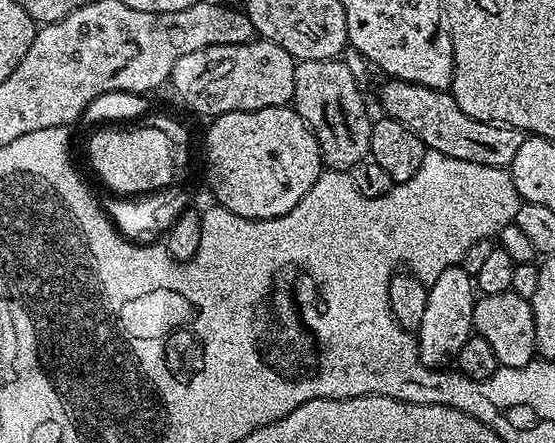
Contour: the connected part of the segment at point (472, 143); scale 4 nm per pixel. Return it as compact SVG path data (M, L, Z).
M385 80L381 86L381 106L388 117L411 128L428 149L471 164L508 168L511 160L515 160L515 152L519 152L519 144L527 137L526 131L513 126L467 117L452 93L410 82Z

